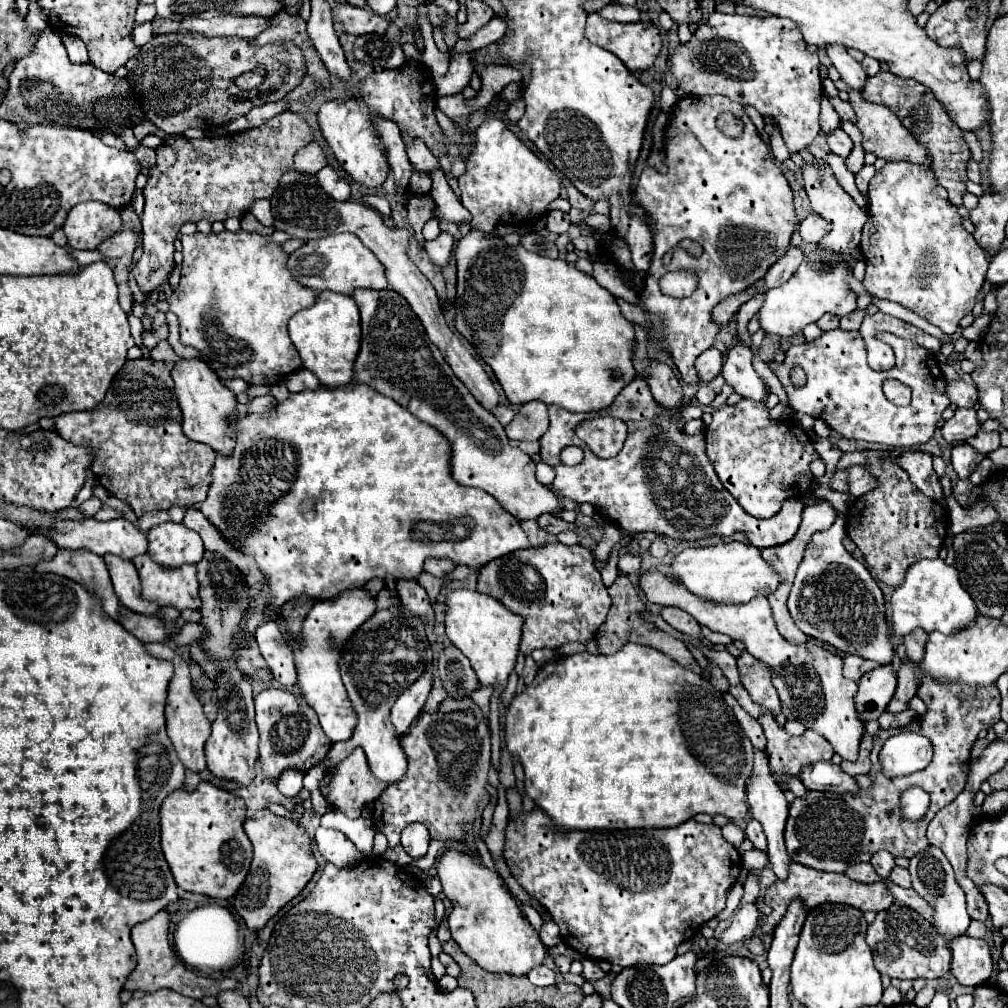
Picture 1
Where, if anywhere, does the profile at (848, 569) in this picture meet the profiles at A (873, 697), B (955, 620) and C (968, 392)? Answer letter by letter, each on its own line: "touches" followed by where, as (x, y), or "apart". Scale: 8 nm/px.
A: touches (883, 664)
B: touches (889, 633)
C: apart

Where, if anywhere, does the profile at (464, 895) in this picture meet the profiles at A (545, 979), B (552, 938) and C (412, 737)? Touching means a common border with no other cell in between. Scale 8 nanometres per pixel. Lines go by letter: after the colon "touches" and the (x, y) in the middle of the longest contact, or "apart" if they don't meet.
A: touches (534, 967)
B: touches (542, 940)
C: touches (471, 853)

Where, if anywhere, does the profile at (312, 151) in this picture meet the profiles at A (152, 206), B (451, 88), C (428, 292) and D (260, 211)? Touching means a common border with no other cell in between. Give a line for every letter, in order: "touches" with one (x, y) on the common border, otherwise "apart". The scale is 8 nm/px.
A: touches (297, 151)
B: apart
C: touches (302, 173)
D: apart

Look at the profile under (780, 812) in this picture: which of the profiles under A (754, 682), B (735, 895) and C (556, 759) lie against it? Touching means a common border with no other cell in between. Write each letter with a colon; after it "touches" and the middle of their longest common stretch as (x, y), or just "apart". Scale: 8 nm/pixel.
A: apart
B: apart
C: touches (747, 779)

